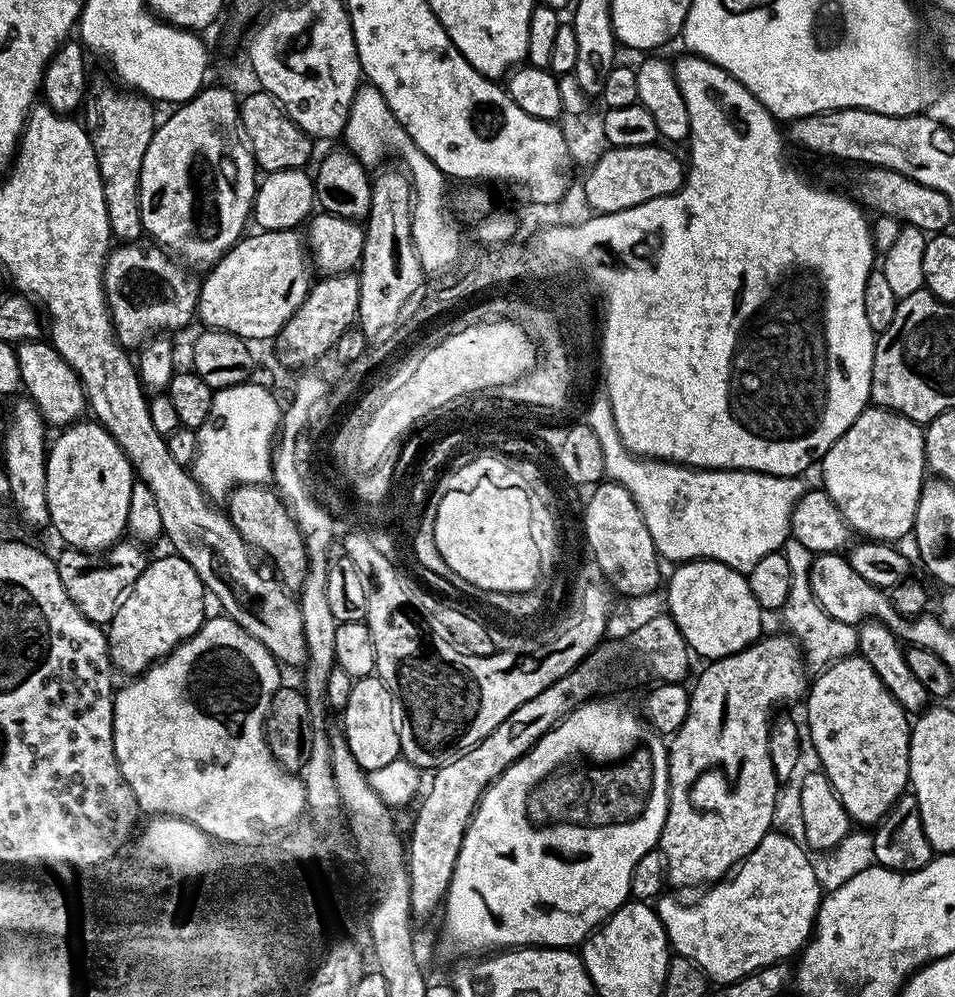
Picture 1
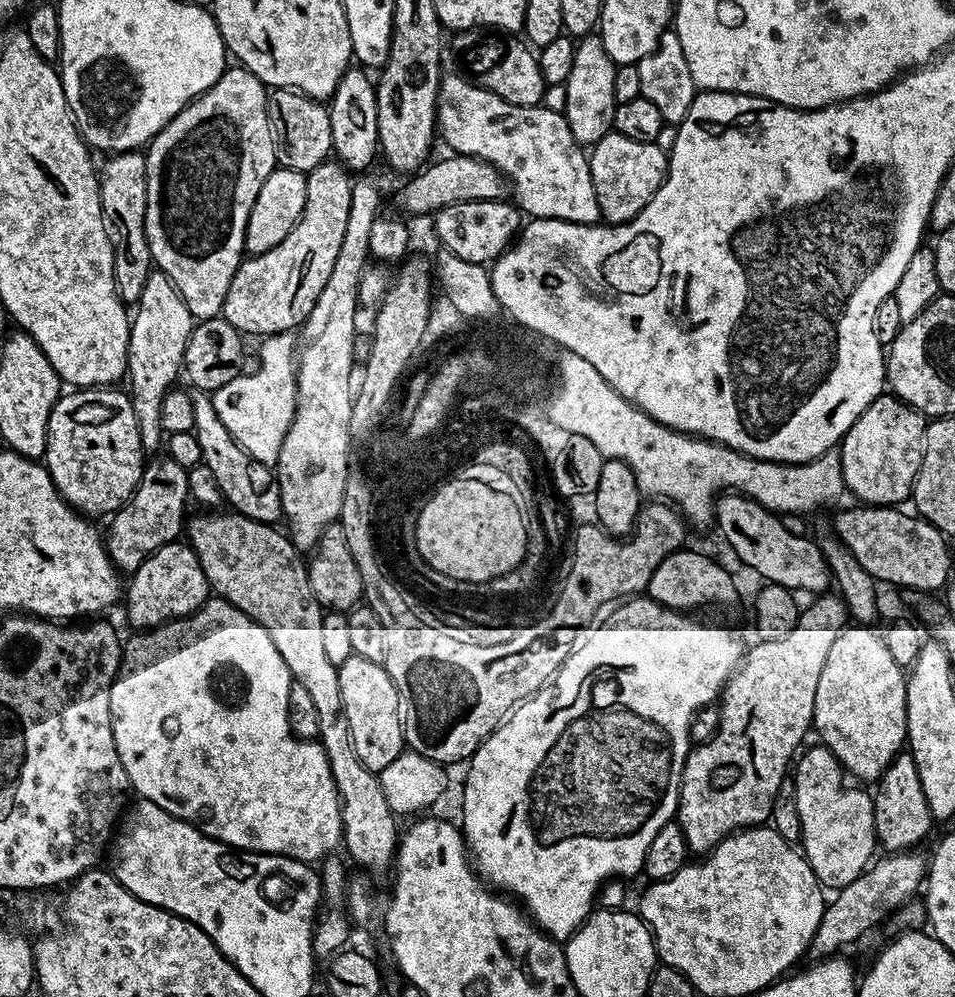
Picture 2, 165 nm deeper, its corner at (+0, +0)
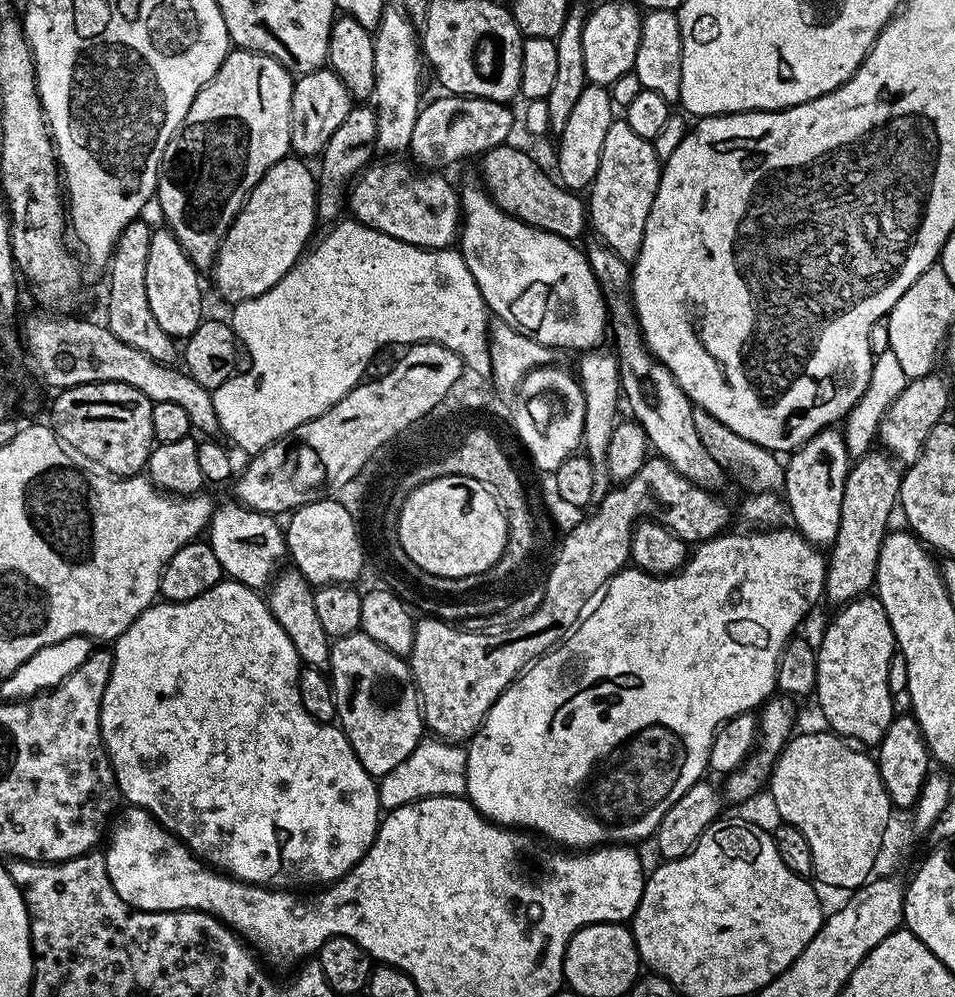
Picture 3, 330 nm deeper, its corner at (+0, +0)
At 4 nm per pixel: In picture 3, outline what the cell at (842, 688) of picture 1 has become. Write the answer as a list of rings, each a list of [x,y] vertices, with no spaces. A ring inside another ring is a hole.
[[[865,594],[859,596],[857,600],[849,600],[847,604],[839,609],[840,612],[828,624],[828,629],[824,632],[824,637],[821,638],[820,644],[818,640],[818,651],[816,654],[816,661],[818,662],[818,678],[816,679],[816,691],[814,693],[814,700],[820,703],[820,712],[824,715],[824,720],[829,729],[835,732],[837,736],[843,736],[852,742],[859,742],[861,745],[872,744],[872,746],[879,745],[880,740],[886,734],[886,730],[890,726],[894,715],[892,709],[892,700],[894,700],[894,693],[890,690],[888,685],[888,671],[890,670],[890,662],[892,657],[897,655],[898,649],[896,646],[896,639],[892,633],[890,622],[886,618],[886,610],[882,606],[882,602],[872,594]]]

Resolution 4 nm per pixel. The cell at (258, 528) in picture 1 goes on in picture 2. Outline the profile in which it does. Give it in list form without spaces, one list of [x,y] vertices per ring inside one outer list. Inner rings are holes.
[[[199,390],[192,392],[194,402],[194,433],[198,446],[201,447],[201,461],[210,466],[210,474],[214,474],[214,482],[218,482],[221,497],[228,500],[227,507],[239,512],[241,516],[249,516],[252,520],[261,520],[263,524],[275,525],[276,519],[283,517],[282,498],[275,471],[269,465],[258,462],[248,453],[222,426],[222,418],[218,418],[218,410],[214,410],[211,395]]]

